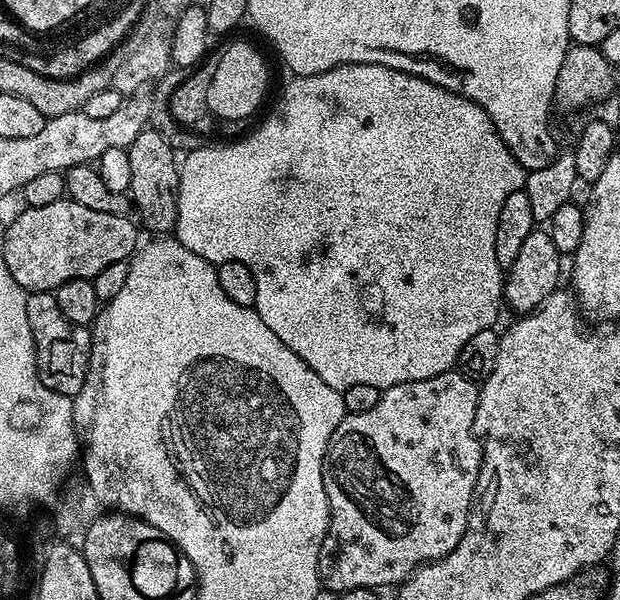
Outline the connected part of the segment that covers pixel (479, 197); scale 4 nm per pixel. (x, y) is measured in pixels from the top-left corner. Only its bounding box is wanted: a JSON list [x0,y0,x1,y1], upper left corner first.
[175,63,526,391]

